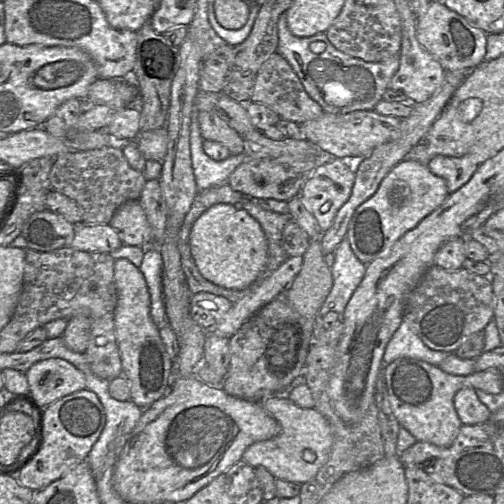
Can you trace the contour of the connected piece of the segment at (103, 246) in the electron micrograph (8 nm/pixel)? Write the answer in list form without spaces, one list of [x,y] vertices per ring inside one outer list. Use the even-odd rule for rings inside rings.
[[[76,224],[74,238],[70,244],[77,250],[110,253],[123,244],[110,224]]]

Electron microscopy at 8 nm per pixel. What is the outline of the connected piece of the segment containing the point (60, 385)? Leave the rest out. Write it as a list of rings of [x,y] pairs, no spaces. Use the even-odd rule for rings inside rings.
[[[60,358],[36,362],[25,375],[29,385],[28,392],[44,408],[86,388],[84,374],[70,362]]]

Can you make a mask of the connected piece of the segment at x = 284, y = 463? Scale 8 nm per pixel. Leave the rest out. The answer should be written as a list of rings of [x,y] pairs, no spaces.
[[[285,394],[270,396],[262,405],[280,425],[280,432],[269,440],[250,445],[244,451],[242,460],[253,468],[265,467],[276,479],[300,485],[310,481],[329,458],[333,442],[329,422],[315,407],[300,408]]]

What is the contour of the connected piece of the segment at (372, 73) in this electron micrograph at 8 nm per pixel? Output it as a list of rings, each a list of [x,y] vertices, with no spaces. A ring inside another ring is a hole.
[[[285,13],[281,14],[278,20],[277,53],[288,61],[308,95],[322,107],[323,112],[331,114],[373,110],[382,100],[400,64],[400,54],[377,63],[349,56],[334,47],[327,38],[326,32],[310,37],[297,37],[288,28]],[[315,41],[322,41],[326,45],[325,50],[320,54],[313,53],[309,48]]]

